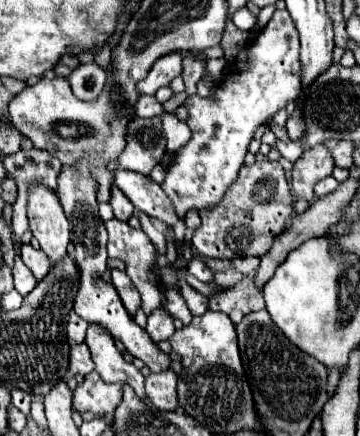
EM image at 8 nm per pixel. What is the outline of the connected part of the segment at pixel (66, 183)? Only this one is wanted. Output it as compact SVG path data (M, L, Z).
M86 154L86 156L82 156L82 160L76 160L74 164L64 166L60 176L58 176L58 188L56 188L56 194L60 198L64 212L66 212L66 218L72 224L72 242L78 248L78 252L82 248L86 248L86 258L78 258L78 262L76 262L78 272L80 272L80 286L78 286L78 294L74 300L74 312L86 322L94 322L94 324L104 326L114 340L122 342L124 348L134 358L140 358L152 372L162 372L170 366L168 354L158 350L158 346L150 340L146 330L142 330L134 322L134 318L126 312L116 288L104 280L106 260L108 260L108 256L106 256L108 236L106 236L104 222L98 214L98 200L96 200L98 182L94 182L90 164L92 164L92 158Z

